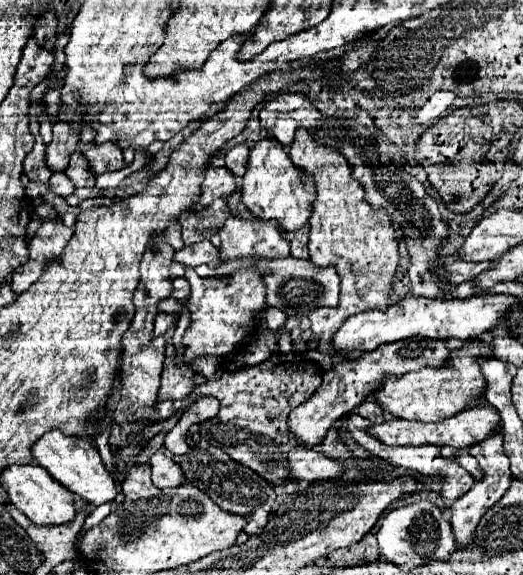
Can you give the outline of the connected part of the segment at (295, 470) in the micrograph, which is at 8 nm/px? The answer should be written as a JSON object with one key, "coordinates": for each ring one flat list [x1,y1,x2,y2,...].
{"coordinates":[[294,447,288,453,288,465,294,479,306,479,306,481,336,479,342,477,344,473,344,467,336,459,306,447]]}

